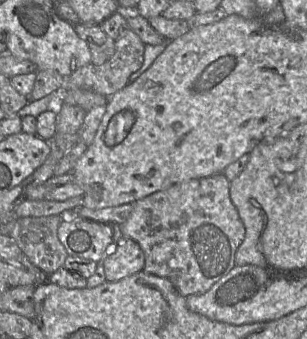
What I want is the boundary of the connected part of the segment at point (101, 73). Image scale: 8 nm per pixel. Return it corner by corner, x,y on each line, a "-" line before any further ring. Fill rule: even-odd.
127,27
120,37
115,40
115,51
110,59
103,64
89,63
64,78
64,89
89,89
96,93
111,97
114,93
128,85
129,77
136,72
143,63
145,44
138,35

